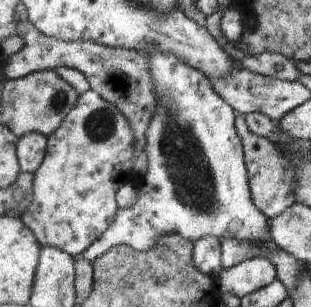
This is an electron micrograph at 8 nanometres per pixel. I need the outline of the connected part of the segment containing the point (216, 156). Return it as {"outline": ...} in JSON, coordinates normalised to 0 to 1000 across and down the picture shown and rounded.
{"outline":[[[518,150],[463,173],[482,189],[508,313],[508,355],[473,433],[479,554],[460,577],[444,661],[408,684],[383,681],[360,739],[257,837],[302,857],[386,795],[473,821],[547,762],[579,762],[621,788],[646,772],[688,769],[704,782],[759,775],[801,795],[836,795],[865,756],[868,713],[826,678],[814,651],[788,485],[759,407],[765,368],[695,296],[659,238],[624,225],[559,176],[527,173]]]}

